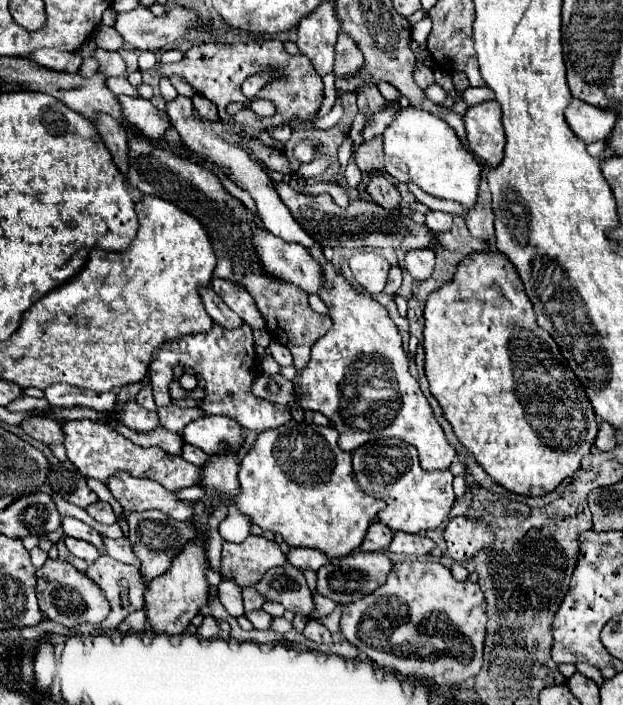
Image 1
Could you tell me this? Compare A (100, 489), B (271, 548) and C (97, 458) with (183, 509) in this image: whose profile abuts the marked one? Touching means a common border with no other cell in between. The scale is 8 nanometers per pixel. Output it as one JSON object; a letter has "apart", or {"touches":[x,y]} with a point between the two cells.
{"A":{"touches":[116,499]},"B":"apart","C":{"touches":[141,477]}}

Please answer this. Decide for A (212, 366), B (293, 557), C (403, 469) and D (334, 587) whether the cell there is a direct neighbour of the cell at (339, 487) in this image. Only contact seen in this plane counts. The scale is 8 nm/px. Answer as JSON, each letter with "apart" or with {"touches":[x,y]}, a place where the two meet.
{"A":{"touches":[276,427]},"B":{"touches":[314,548]},"C":{"touches":[363,489]},"D":{"touches":[340,557]}}

